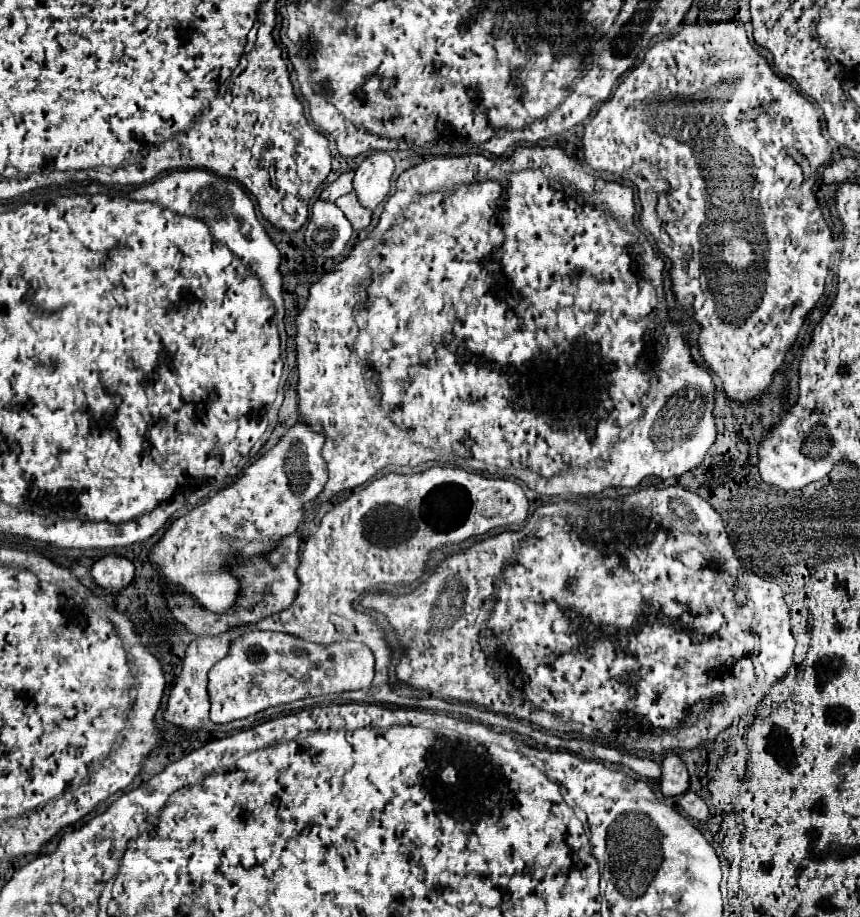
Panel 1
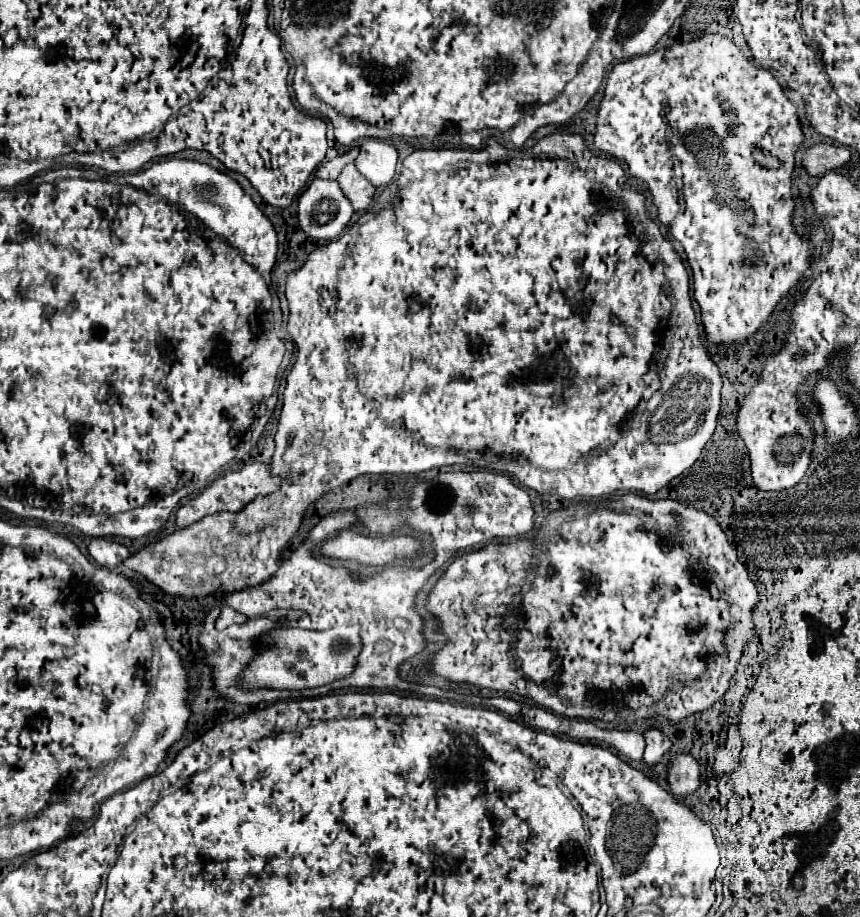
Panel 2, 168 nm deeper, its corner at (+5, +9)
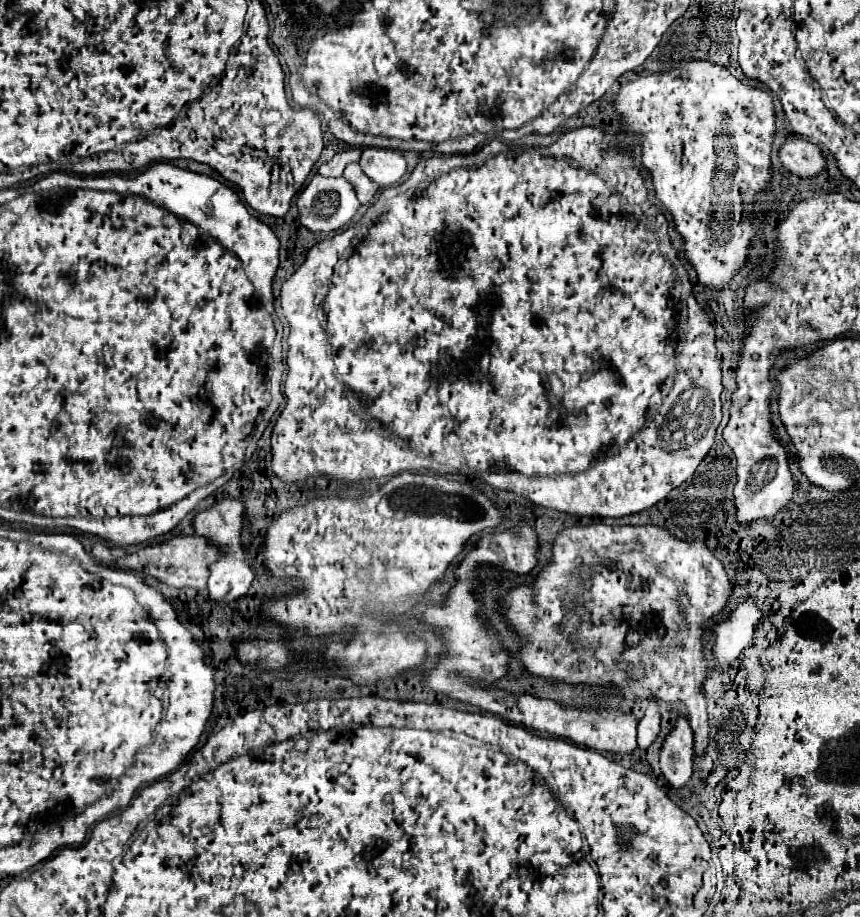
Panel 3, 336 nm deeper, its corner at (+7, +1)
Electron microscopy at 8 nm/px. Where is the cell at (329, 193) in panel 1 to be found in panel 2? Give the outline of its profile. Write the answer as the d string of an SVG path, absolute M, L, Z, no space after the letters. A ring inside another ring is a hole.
M352 148L350 152L346 152L344 156L336 156L336 158L332 158L332 160L328 160L328 162L324 162L314 174L316 174L316 178L324 178L324 180L336 180L338 178L338 174L342 172L342 168L346 166L346 164L350 164L350 162L354 162L356 160L356 156L358 156L358 148Z

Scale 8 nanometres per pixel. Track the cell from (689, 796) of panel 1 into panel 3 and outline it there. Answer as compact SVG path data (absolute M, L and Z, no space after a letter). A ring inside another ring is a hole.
M678 716L674 728L664 738L660 748L660 770L672 788L682 788L690 782L694 762L694 738L688 716Z

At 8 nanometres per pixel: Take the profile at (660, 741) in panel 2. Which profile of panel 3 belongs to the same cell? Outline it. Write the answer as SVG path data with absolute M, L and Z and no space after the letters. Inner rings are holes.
M656 700L648 702L644 716L638 720L638 746L648 748L660 730L660 712Z

